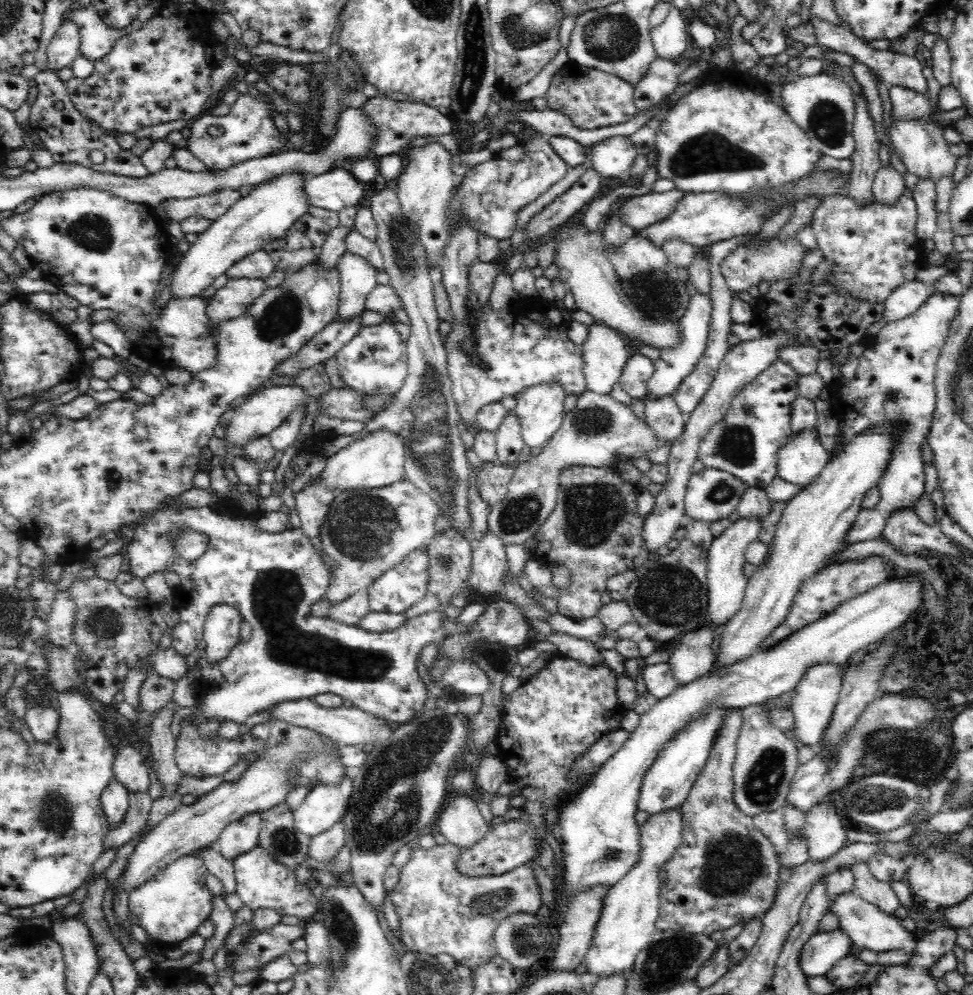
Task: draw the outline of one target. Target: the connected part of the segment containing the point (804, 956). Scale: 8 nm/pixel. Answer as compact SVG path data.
M836 929L814 934L800 952L800 969L806 978L828 975L839 960L849 956L850 938Z

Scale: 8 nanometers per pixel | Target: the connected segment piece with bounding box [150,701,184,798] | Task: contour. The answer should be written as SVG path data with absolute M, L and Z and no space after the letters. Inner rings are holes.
M170 701L159 708L150 734L152 769L162 788L160 798L172 797L184 776L175 759L174 736L170 731L174 707Z

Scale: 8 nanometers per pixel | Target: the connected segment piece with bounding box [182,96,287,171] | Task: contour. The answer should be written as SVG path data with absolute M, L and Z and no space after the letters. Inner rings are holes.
M239 96L225 116L214 116L208 112L193 120L186 130L186 138L182 145L204 163L205 169L215 171L236 166L253 158L265 157L272 154L274 150L286 146L286 143L286 137L276 129L268 115L266 98ZM214 125L222 127L224 136L214 138L208 134L208 127Z

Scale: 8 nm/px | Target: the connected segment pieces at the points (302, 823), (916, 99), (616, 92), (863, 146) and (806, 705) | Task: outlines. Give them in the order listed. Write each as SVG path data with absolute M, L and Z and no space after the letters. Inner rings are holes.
M316 785L293 812L296 829L312 838L331 828L345 813L345 796L345 789L338 785Z
M891 86L889 99L892 107L891 116L895 121L910 122L931 114L930 101L921 92L904 86Z
M568 60L564 66L556 71L551 78L549 88L542 95L546 99L546 107L560 113L572 120L575 128L579 130L592 130L606 126L621 124L630 120L637 112L634 102L634 85L618 78L614 74L608 74L597 68L586 68Z
M862 91L852 92L854 101L853 132L854 152L849 160L852 169L849 172L848 193L857 202L866 204L873 198L872 180L878 168L880 159L878 149L880 141L875 130L875 120L868 108L868 101Z
M818 662L818 664L810 664L804 670L804 676L798 680L798 684L792 690L790 698L791 711L793 712L795 722L795 735L804 746L811 746L813 749L818 747L824 728L830 722L830 716L839 698L841 691L844 671L844 665L835 662Z

